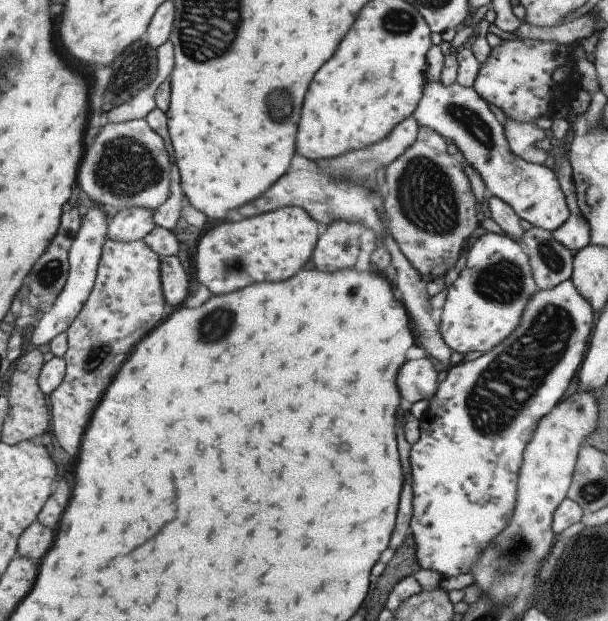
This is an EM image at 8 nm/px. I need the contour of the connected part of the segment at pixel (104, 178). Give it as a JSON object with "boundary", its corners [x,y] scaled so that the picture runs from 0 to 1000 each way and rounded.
{"boundary":[[[240,190],[197,200],[179,198],[156,233],[146,237],[137,256],[137,272],[130,272],[127,298],[145,317],[183,330],[192,338],[234,333],[257,338],[280,320],[283,259],[270,221],[253,209]]]}

